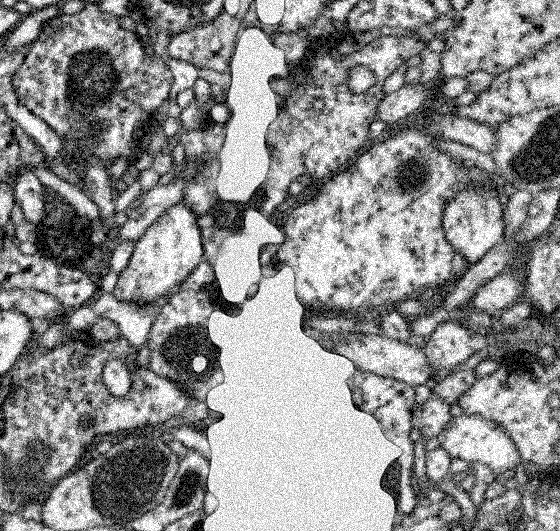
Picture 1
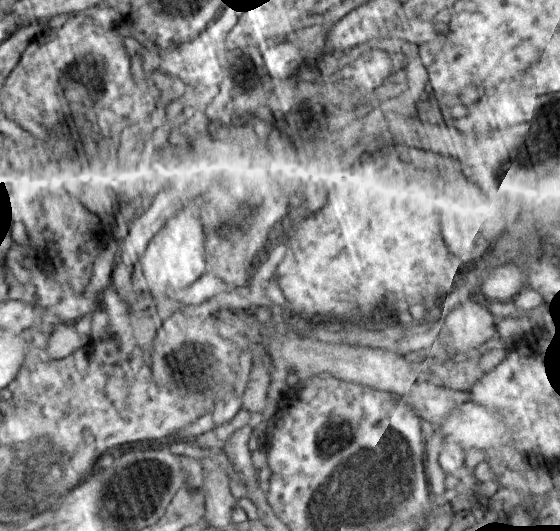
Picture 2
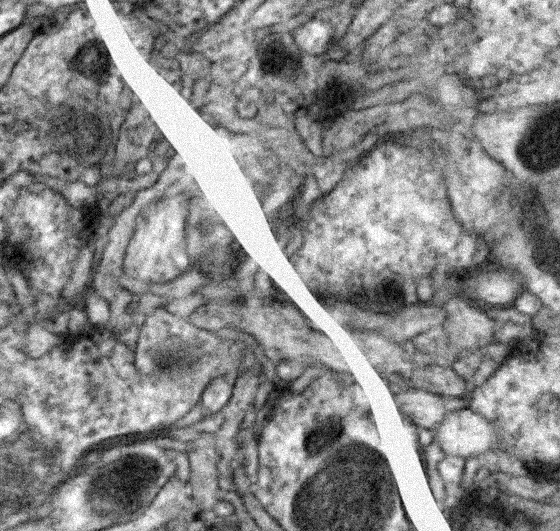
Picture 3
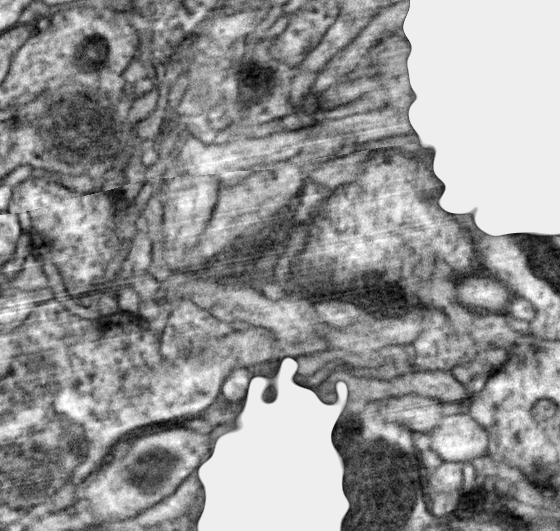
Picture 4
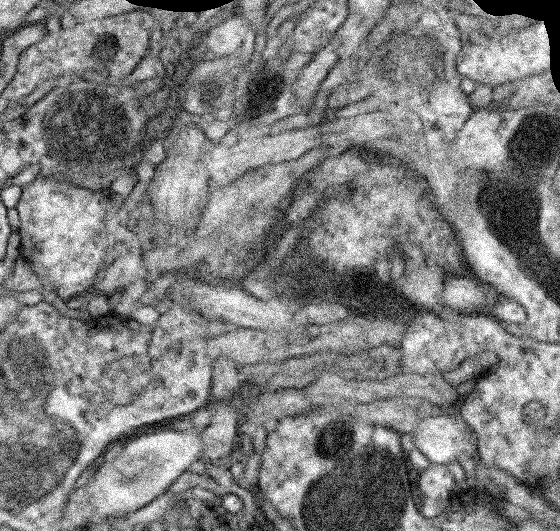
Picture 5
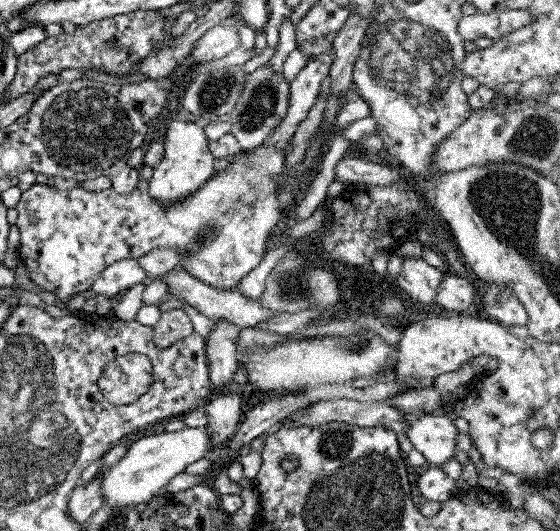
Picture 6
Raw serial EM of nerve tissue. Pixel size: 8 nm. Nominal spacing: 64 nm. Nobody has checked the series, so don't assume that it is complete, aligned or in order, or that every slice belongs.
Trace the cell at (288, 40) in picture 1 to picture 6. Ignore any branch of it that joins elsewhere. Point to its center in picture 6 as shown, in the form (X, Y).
(316, 31)

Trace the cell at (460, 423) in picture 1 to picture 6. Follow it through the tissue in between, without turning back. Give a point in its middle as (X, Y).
(436, 438)

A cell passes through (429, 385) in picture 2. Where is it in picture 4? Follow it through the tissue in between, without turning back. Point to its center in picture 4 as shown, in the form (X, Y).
(417, 413)

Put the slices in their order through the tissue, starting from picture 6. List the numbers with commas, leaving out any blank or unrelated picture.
6, 5, 4, 3, 2, 1

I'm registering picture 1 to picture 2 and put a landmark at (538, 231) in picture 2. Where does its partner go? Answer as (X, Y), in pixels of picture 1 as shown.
(526, 244)

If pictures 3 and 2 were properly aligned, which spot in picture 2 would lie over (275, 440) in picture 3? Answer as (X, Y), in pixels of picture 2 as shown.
(286, 448)

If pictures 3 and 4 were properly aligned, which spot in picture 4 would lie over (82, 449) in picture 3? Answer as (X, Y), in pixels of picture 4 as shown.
(108, 438)

